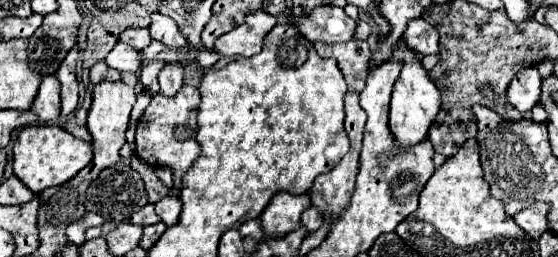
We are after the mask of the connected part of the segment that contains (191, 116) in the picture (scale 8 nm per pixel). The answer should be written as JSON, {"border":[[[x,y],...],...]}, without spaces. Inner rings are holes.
{"border":[[[184,84],[180,92],[172,98],[164,98],[160,94],[152,96],[150,106],[138,120],[136,128],[136,156],[144,160],[150,166],[168,166],[174,174],[174,186],[180,188],[182,176],[188,172],[188,168],[194,164],[194,160],[200,156],[200,144],[196,140],[198,124],[196,124],[196,112],[200,106],[200,92],[194,86]]]}

